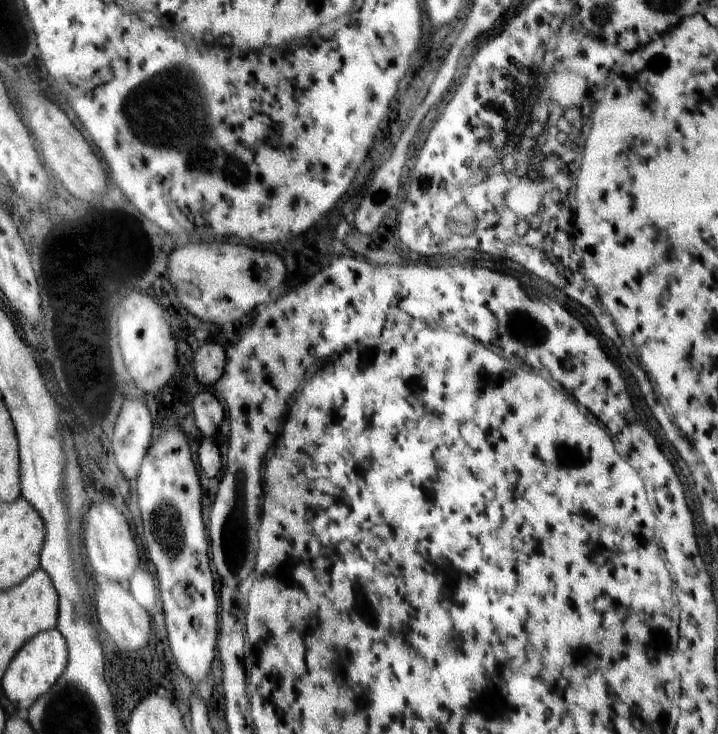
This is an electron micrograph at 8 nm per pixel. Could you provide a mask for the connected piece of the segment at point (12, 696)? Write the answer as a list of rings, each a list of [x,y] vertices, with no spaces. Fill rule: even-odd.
[[[58,629],[39,632],[13,655],[1,683],[5,695],[22,714],[26,714],[36,700],[44,696],[44,693],[52,688],[52,684],[58,682],[66,664],[68,664],[68,647]]]

